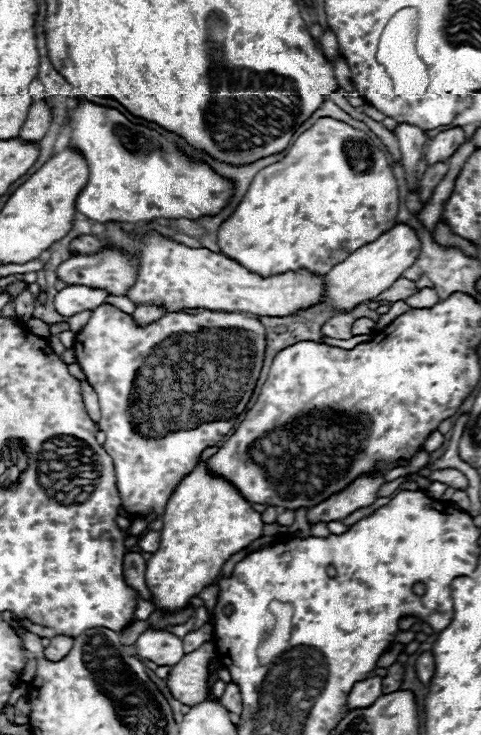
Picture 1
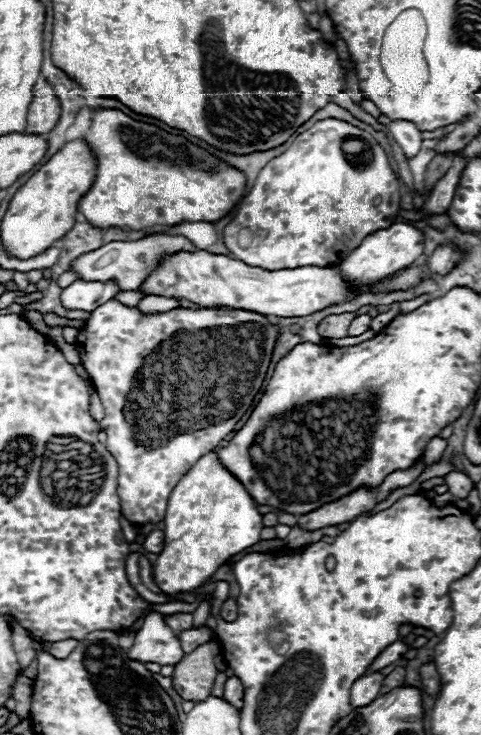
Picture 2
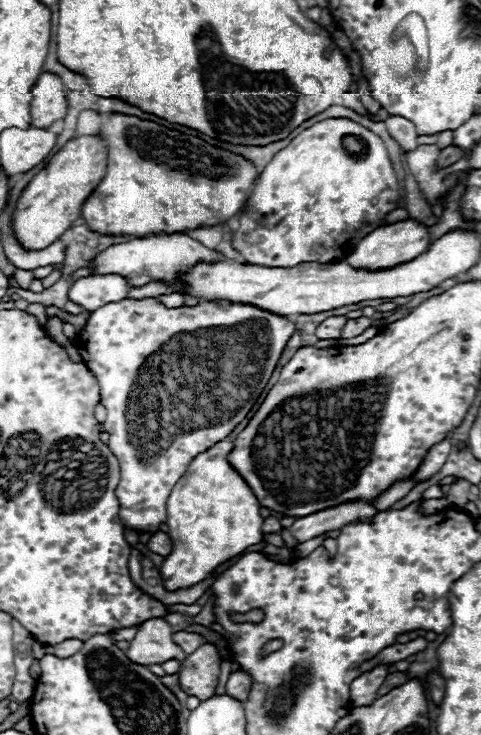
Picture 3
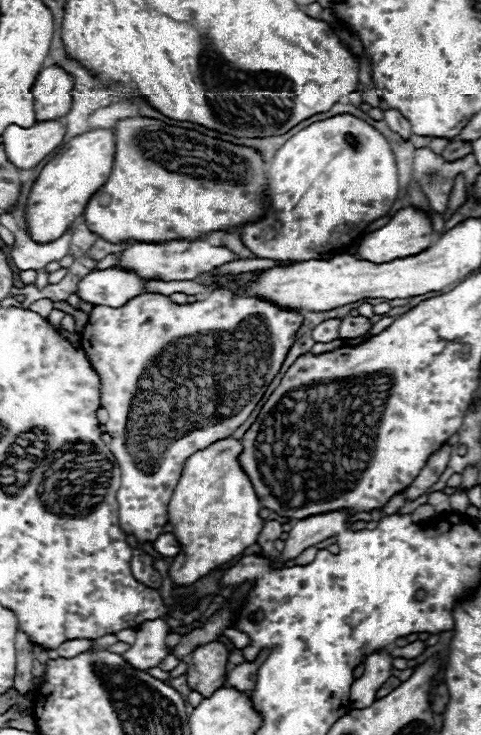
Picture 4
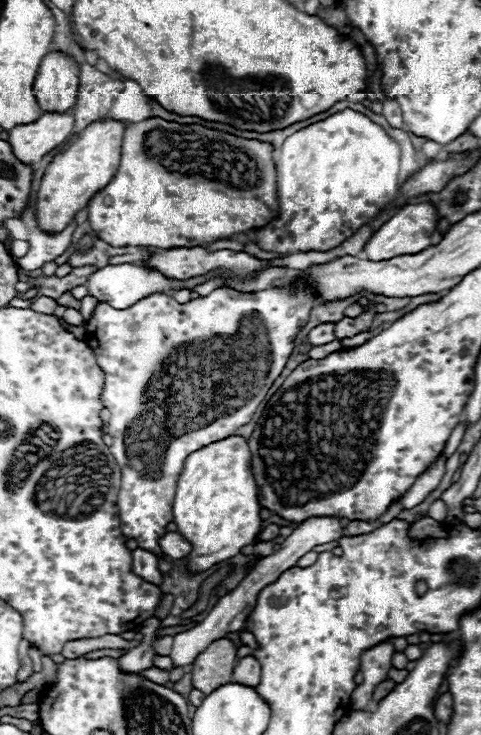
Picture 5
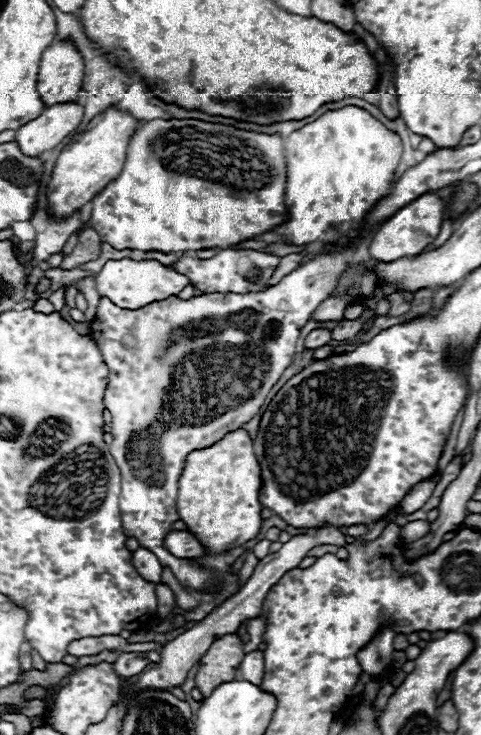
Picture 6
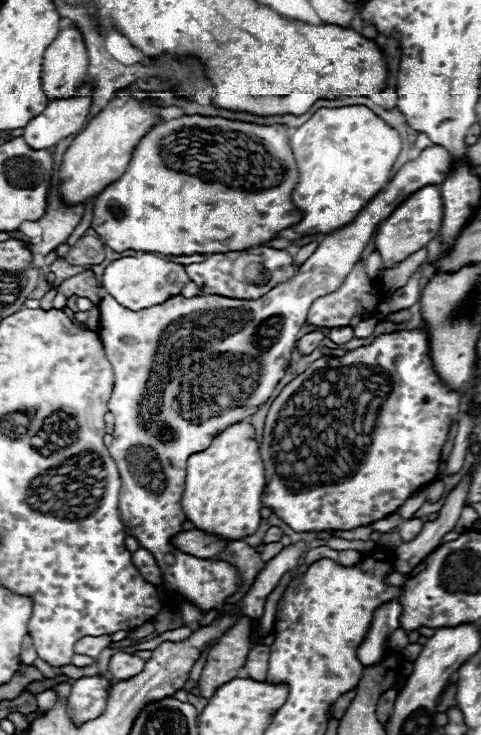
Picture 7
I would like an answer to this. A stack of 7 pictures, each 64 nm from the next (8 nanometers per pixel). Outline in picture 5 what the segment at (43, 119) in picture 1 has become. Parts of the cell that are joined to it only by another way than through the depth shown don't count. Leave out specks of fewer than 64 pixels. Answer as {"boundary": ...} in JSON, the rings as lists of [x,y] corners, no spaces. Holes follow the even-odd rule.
{"boundary":[[[46,54],[32,88],[42,112],[66,112],[78,98],[78,66],[62,54]]]}

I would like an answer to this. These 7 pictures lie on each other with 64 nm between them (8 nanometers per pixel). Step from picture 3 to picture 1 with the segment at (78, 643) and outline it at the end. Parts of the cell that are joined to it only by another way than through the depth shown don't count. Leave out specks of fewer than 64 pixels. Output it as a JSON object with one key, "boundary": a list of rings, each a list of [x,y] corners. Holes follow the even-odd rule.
{"boundary":[[[54,636],[50,640],[50,644],[44,648],[44,656],[50,662],[58,662],[62,660],[72,648],[72,638],[70,636]]]}

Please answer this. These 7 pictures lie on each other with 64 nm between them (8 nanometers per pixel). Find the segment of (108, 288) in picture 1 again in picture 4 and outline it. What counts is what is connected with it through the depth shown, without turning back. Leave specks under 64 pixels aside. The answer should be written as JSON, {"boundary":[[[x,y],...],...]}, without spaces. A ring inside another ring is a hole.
{"boundary":[[[170,240],[170,242],[134,242],[130,248],[116,254],[118,264],[116,268],[132,270],[142,280],[194,280],[200,272],[208,272],[216,266],[222,266],[230,260],[236,260],[236,256],[220,246],[208,246],[202,240]]]}

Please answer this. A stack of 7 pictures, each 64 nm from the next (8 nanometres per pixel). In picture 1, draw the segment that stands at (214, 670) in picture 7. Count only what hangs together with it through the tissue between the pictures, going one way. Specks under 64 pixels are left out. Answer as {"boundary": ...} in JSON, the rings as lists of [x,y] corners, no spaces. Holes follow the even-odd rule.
{"boundary":[[[206,642],[198,650],[186,654],[170,668],[166,686],[170,694],[184,706],[196,706],[208,696],[208,662],[216,656],[216,644]]]}

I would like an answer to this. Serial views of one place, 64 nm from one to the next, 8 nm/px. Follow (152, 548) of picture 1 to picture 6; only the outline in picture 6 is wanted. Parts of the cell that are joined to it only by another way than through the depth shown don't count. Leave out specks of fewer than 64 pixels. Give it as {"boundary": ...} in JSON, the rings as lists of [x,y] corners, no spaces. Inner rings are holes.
{"boundary":[[[170,532],[164,538],[164,548],[176,558],[200,558],[204,548],[190,532]]]}

